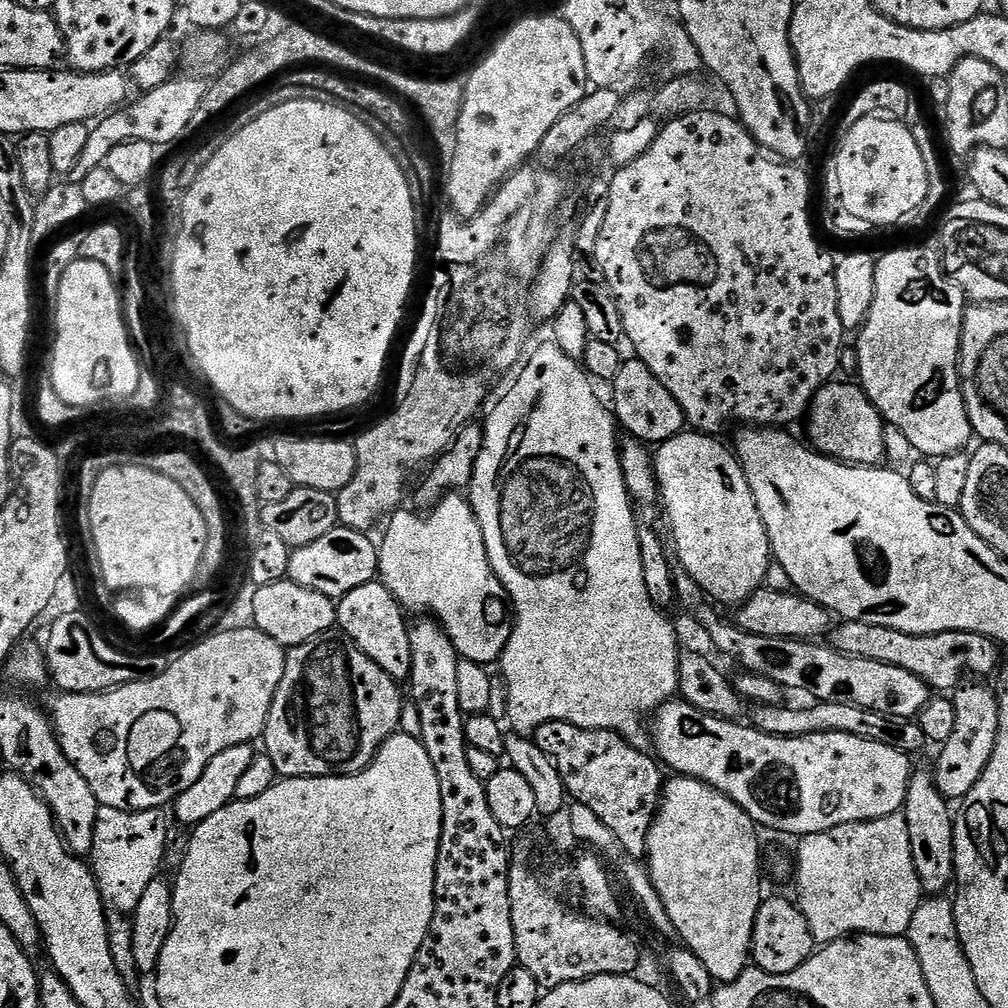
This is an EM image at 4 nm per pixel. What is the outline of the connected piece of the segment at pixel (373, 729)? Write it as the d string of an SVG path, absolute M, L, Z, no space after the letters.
M339 630L324 633L324 635L314 638L310 642L302 642L296 648L287 649L284 658L284 673L282 682L274 694L274 702L270 706L270 714L266 718L266 726L262 737L263 751L274 762L276 775L280 778L291 778L294 776L352 776L356 772L361 772L367 764L376 757L376 752L388 739L395 736L400 727L400 715L404 709L405 701L400 700L401 685L395 680L391 680L384 671L362 650L358 650L355 644L351 643L347 636Z

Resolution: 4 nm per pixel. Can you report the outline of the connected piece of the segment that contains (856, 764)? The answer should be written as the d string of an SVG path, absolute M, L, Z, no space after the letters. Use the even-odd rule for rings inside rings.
M669 698L654 713L650 740L654 748L656 744L655 755L665 765L668 763L673 773L700 780L726 794L735 804L742 806L761 829L773 828L793 838L818 834L843 824L894 816L903 809L914 771L914 764L908 761L911 760L909 753L854 734L815 732L805 736L775 736L740 723L706 714L682 698Z

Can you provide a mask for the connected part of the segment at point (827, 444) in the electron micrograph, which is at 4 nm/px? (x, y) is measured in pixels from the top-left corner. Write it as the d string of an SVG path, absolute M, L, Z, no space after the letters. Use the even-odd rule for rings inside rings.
M829 382L819 388L812 406L806 413L811 447L824 456L831 456L841 464L880 466L885 463L884 437L886 425L878 409L870 402L863 388L852 384Z

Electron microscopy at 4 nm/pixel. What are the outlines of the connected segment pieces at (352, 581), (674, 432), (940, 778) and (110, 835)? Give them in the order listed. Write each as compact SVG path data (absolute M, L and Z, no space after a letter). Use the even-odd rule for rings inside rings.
M337 526L330 534L322 534L318 542L310 542L310 546L302 546L293 551L288 567L287 579L298 586L306 586L306 590L318 590L318 594L326 594L331 600L339 601L340 597L350 594L350 590L358 590L358 586L366 586L377 579L380 567L380 553L375 539L366 532L353 528Z
M629 358L621 363L618 374L610 382L610 404L619 427L623 431L625 428L631 439L643 440L649 446L659 446L685 431L682 406L678 406L674 394L670 394L670 390L654 378L652 371L641 360Z
M968 682L954 692L954 734L950 734L950 738L939 749L940 757L936 760L936 768L934 767L938 790L949 802L963 801L970 790L974 790L978 778L982 778L994 754L996 735L1002 727L1000 704L996 701L997 693L992 693L984 684L987 683Z
M101 806L98 810L90 867L96 875L100 896L109 909L125 914L132 913L138 906L146 886L150 886L150 882L157 879L164 863L163 850L170 825L170 820L167 820L164 814L158 808L127 812Z

